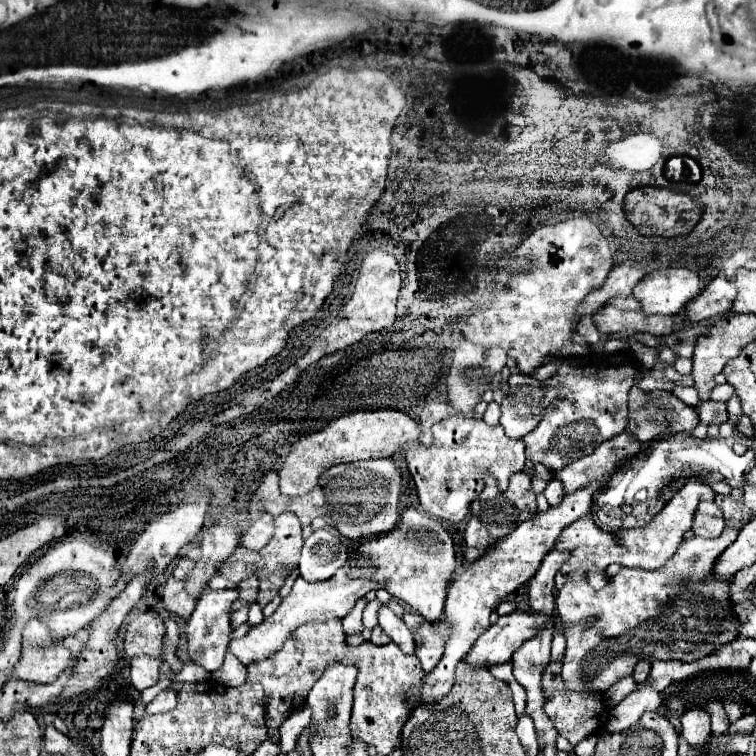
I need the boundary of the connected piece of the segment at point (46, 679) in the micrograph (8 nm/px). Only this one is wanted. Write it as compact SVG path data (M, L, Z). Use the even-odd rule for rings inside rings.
M33 619L25 629L25 647L21 661L11 671L11 679L23 679L33 683L53 683L73 659L73 653L63 647L63 641L53 641L45 647L35 647L39 641L47 637L47 627Z

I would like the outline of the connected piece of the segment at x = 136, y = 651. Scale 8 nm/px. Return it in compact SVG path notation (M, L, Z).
M143 613L125 627L125 637L123 637L125 655L129 659L139 655L159 657L163 655L165 649L163 639L165 639L163 619L159 615L155 617L155 613Z

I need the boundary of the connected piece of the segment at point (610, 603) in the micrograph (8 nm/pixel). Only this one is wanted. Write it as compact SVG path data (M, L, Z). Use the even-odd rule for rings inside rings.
M725 527L721 537L717 539L705 539L705 537L691 537L683 539L677 547L675 555L655 571L643 571L643 569L629 569L623 567L609 583L595 591L583 573L569 573L563 589L559 591L557 601L557 617L563 625L565 639L567 639L567 651L563 657L563 669L561 677L565 681L565 687L571 691L595 691L605 693L613 683L617 683L623 677L633 675L633 667L637 661L699 661L711 653L715 653L721 645L731 643L737 637L739 623L733 619L731 601L729 601L729 585L731 581L715 581L711 579L715 559L725 551L733 541L737 539L737 531L731 527ZM589 617L597 617L597 621L591 627L583 627L583 623Z

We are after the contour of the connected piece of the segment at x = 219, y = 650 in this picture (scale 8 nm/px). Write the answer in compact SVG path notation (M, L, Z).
M205 589L203 597L197 601L193 615L185 621L185 635L187 635L185 645L187 645L189 659L201 665L203 669L207 669L209 673L217 671L223 665L227 645L229 645L229 633L231 633L229 611L231 611L231 605L237 601L237 597L239 597L239 589L225 589L225 591Z

